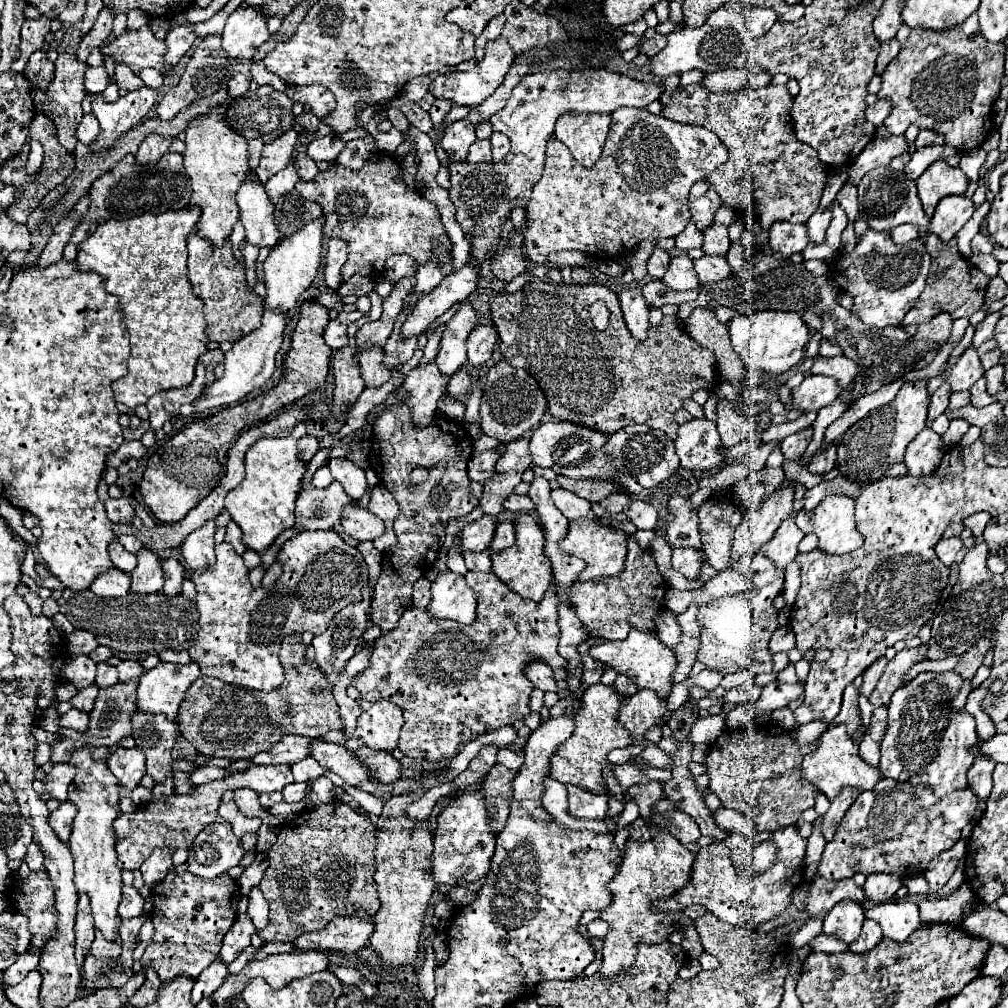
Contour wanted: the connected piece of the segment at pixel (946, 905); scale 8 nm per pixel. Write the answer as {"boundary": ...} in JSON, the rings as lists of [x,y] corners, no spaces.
{"boundary":[[[963,883],[955,893],[943,899],[925,897],[921,899],[919,911],[923,917],[923,923],[961,923],[961,909],[963,905],[974,897],[973,890],[967,883]]]}

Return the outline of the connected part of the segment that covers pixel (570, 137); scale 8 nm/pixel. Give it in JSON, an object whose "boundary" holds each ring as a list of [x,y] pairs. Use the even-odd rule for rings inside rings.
{"boundary":[[[565,113],[557,119],[555,137],[561,139],[573,153],[573,157],[585,167],[593,167],[599,159],[611,115],[599,113]]]}

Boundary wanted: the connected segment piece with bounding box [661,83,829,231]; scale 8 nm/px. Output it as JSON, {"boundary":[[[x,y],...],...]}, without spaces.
{"boundary":[[[695,83],[695,85],[687,85],[687,87],[677,87],[675,91],[673,91],[673,95],[671,95],[671,99],[669,99],[669,103],[667,105],[663,105],[663,109],[661,109],[661,115],[663,117],[667,117],[667,119],[673,119],[673,121],[677,121],[677,123],[689,123],[689,125],[703,125],[703,127],[707,127],[709,131],[713,131],[723,143],[725,143],[725,147],[729,149],[729,159],[727,159],[727,163],[723,163],[721,167],[717,167],[709,177],[707,177],[707,181],[715,187],[715,191],[719,193],[719,197],[721,197],[721,203],[723,205],[731,205],[731,207],[735,207],[735,209],[739,209],[739,211],[749,211],[749,213],[753,213],[757,219],[759,219],[759,225],[761,229],[769,229],[775,221],[807,221],[809,217],[811,217],[811,213],[815,213],[815,201],[819,201],[819,197],[821,197],[821,191],[825,189],[825,183],[827,183],[827,175],[829,175],[829,171],[827,171],[827,167],[825,165],[819,165],[819,167],[815,167],[815,157],[817,157],[817,151],[811,147],[811,145],[807,145],[807,143],[801,143],[797,137],[795,137],[795,133],[785,125],[785,121],[787,119],[791,119],[791,113],[789,113],[789,109],[791,109],[791,105],[793,105],[793,97],[789,95],[789,89],[787,89],[787,85],[767,85],[767,87],[761,87],[761,89],[755,89],[755,91],[729,91],[729,93],[711,93],[711,91],[707,91],[707,89],[703,89],[703,85],[701,83]]]}

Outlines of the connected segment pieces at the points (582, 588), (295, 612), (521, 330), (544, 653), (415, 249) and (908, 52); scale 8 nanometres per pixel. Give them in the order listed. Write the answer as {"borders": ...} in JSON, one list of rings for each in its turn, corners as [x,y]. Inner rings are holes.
{"borders":[[[[629,537],[629,553],[625,561],[625,571],[613,577],[603,577],[597,581],[577,583],[569,599],[577,609],[587,631],[599,635],[607,641],[621,641],[629,635],[631,629],[639,629],[643,633],[651,633],[655,629],[655,617],[661,611],[663,597],[667,593],[667,583],[661,577],[653,557],[649,551],[643,551],[633,537]]],[[[333,529],[327,531],[299,531],[293,539],[289,539],[277,561],[283,565],[281,577],[271,587],[253,587],[249,581],[249,569],[245,567],[241,555],[235,553],[231,543],[219,543],[215,547],[217,561],[211,567],[199,569],[191,575],[191,581],[197,589],[197,609],[201,613],[201,631],[195,645],[189,649],[191,661],[201,667],[201,675],[217,677],[225,683],[251,687],[259,691],[273,691],[281,685],[281,663],[277,661],[281,641],[295,633],[311,631],[313,635],[321,635],[333,615],[343,607],[357,603],[363,583],[367,583],[367,565],[357,547],[347,545],[341,535]]],[[[531,279],[531,281],[527,281],[519,291],[515,291],[515,293],[495,291],[495,293],[491,295],[489,303],[491,303],[491,319],[493,319],[493,325],[497,327],[499,337],[501,337],[501,353],[503,353],[505,361],[511,363],[511,365],[517,367],[517,369],[525,369],[529,375],[535,377],[535,381],[539,383],[539,387],[541,387],[543,393],[547,395],[549,413],[551,413],[555,419],[559,419],[559,421],[583,423],[583,425],[587,425],[587,427],[599,427],[599,431],[611,431],[611,433],[615,433],[615,431],[619,431],[619,429],[623,429],[623,427],[627,427],[627,425],[631,425],[631,423],[645,423],[645,425],[649,425],[651,429],[661,429],[661,431],[665,431],[671,439],[675,439],[679,425],[675,423],[673,415],[675,415],[679,409],[683,409],[683,401],[685,401],[685,399],[691,399],[691,393],[697,391],[697,389],[715,391],[715,389],[719,387],[719,383],[721,383],[719,373],[717,373],[717,367],[715,367],[715,355],[713,355],[713,351],[709,351],[709,349],[701,347],[699,343],[695,343],[695,341],[687,335],[687,331],[685,331],[681,325],[675,323],[675,315],[663,317],[661,327],[651,327],[651,329],[649,329],[647,341],[635,343],[635,339],[631,339],[631,333],[627,331],[627,325],[625,325],[625,319],[623,319],[623,313],[621,313],[621,305],[619,305],[619,297],[615,297],[615,291],[611,291],[609,287],[601,287],[601,285],[593,285],[593,283],[589,283],[589,285],[575,285],[575,283],[567,285],[567,283],[551,283],[551,281]],[[593,301],[603,301],[603,303],[607,305],[607,309],[611,311],[609,327],[607,327],[607,331],[603,331],[603,333],[597,331],[595,327],[591,327],[591,323],[589,323],[589,311],[587,311],[587,309],[589,309],[589,305],[591,305]]],[[[467,571],[467,583],[469,587],[475,591],[477,595],[477,619],[471,623],[471,625],[463,625],[463,623],[457,623],[457,621],[449,621],[449,619],[433,619],[429,609],[427,607],[411,607],[409,611],[403,613],[399,625],[389,633],[389,635],[381,635],[377,639],[377,645],[371,653],[371,659],[369,659],[369,667],[365,671],[361,671],[353,685],[359,689],[359,693],[363,695],[363,699],[367,701],[379,701],[379,699],[385,699],[385,701],[391,701],[395,705],[399,705],[403,709],[403,717],[405,717],[405,725],[401,729],[401,737],[399,737],[399,749],[407,755],[407,757],[413,757],[413,759],[421,759],[421,761],[441,761],[441,759],[451,759],[455,757],[455,753],[467,745],[471,739],[475,739],[477,735],[481,733],[487,733],[487,731],[495,731],[503,725],[513,725],[517,719],[525,719],[531,709],[529,709],[529,695],[533,691],[533,685],[531,681],[523,675],[523,667],[527,667],[527,663],[531,659],[541,659],[545,661],[549,667],[553,669],[559,669],[559,667],[565,667],[565,659],[561,659],[561,655],[557,653],[557,635],[559,635],[559,625],[557,625],[557,605],[559,605],[559,595],[555,591],[547,591],[543,601],[535,603],[535,601],[529,601],[529,599],[523,599],[519,597],[517,593],[513,593],[511,589],[507,589],[507,585],[495,575],[495,573],[475,573],[475,571]]],[[[383,151],[371,153],[359,171],[347,169],[341,163],[331,163],[329,169],[319,171],[315,179],[299,181],[295,191],[321,205],[325,215],[323,233],[327,239],[341,237],[349,243],[349,259],[341,271],[343,281],[353,275],[381,275],[385,261],[395,253],[411,255],[423,265],[433,255],[431,245],[435,239],[451,249],[451,239],[435,205],[419,191],[407,189],[401,165]]],[[[969,15],[967,21],[959,23],[959,27],[951,27],[947,31],[913,27],[909,39],[901,45],[899,55],[887,65],[881,75],[883,83],[877,99],[891,101],[891,113],[883,121],[885,129],[891,135],[903,135],[909,125],[917,125],[919,129],[931,129],[945,135],[945,143],[955,147],[957,151],[965,153],[977,149],[993,131],[993,103],[1003,79],[1003,47],[1005,43],[991,43],[983,39],[977,15]]]]}

